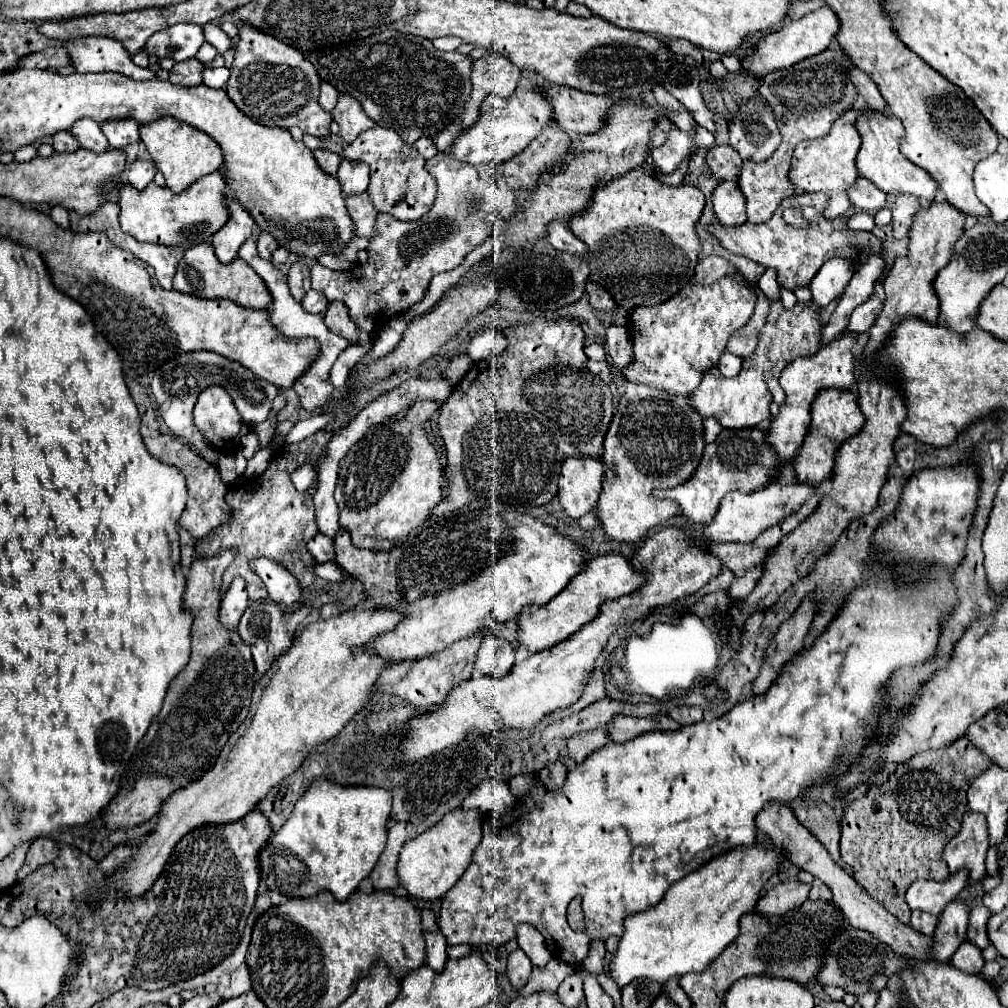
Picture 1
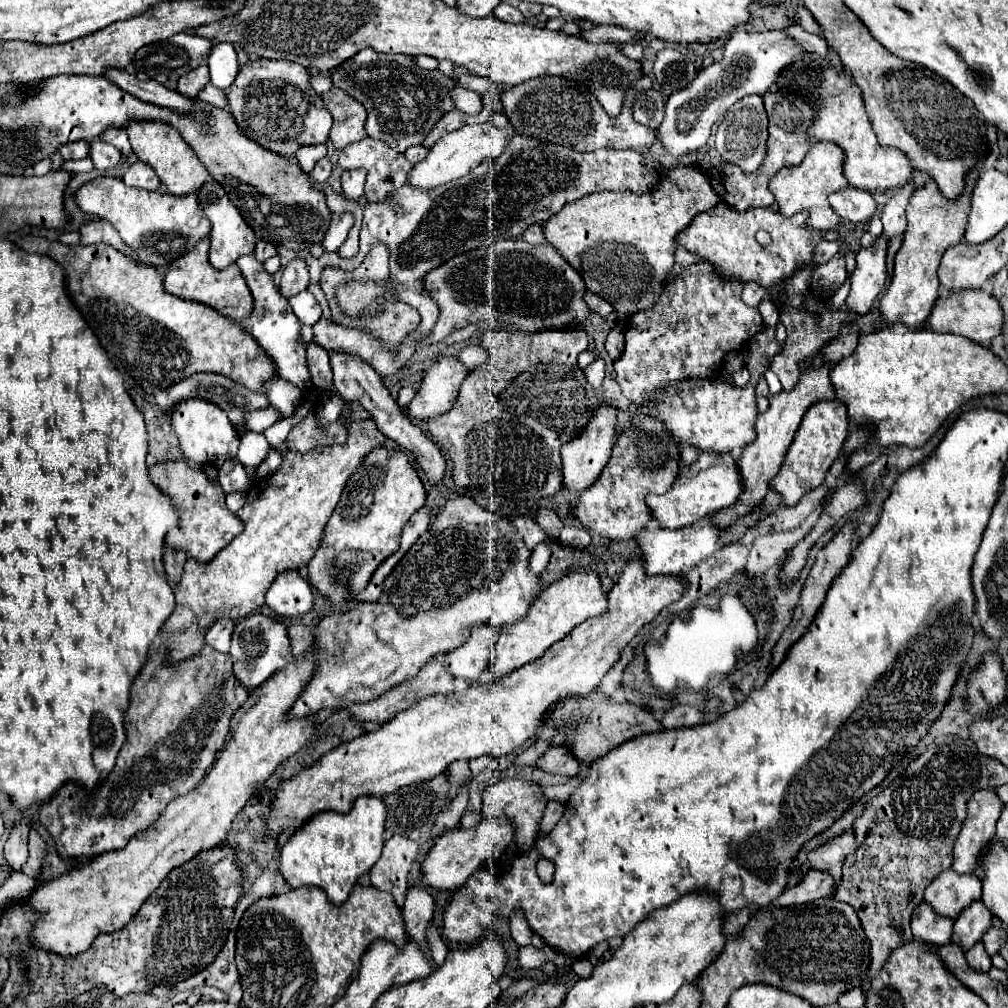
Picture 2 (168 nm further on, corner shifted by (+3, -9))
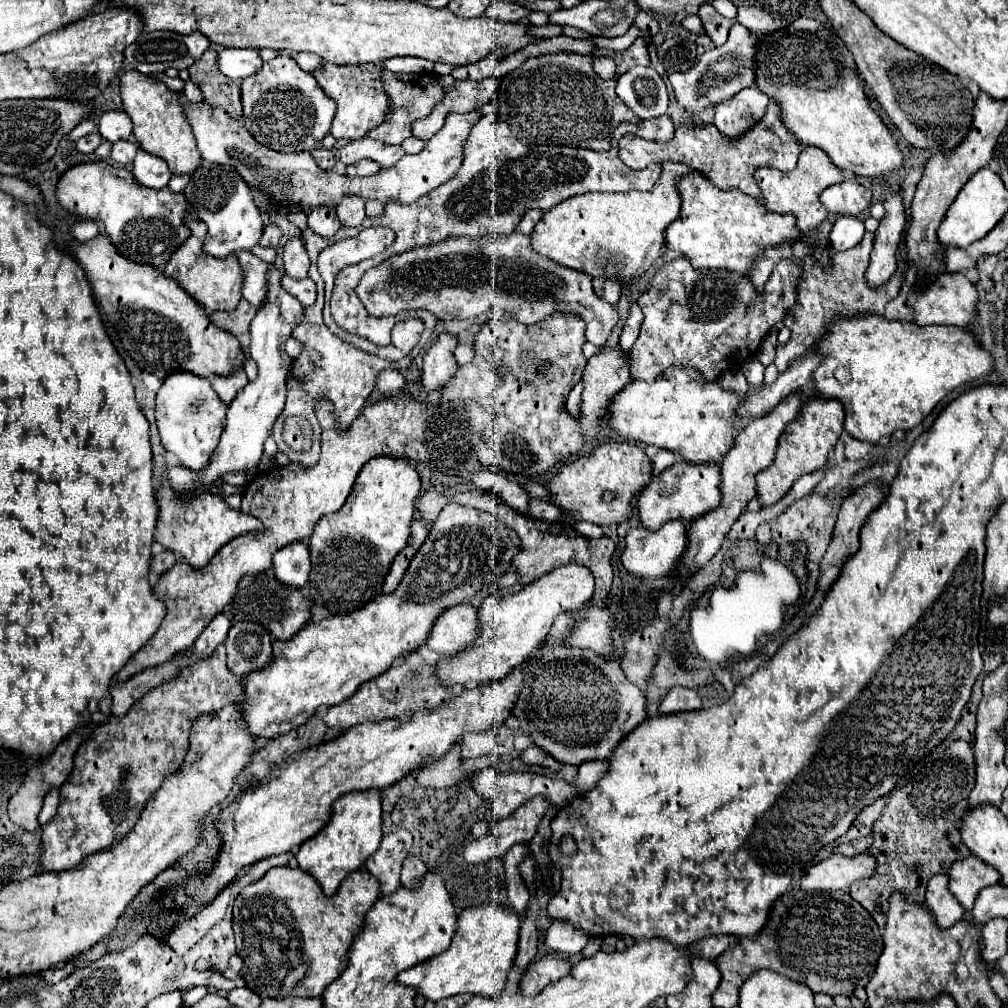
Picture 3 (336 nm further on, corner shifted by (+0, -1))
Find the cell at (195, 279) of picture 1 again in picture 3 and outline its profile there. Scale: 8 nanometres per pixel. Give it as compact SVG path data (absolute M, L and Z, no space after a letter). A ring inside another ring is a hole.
M187 218L185 224L191 230L191 236L181 244L181 248L177 248L177 252L173 252L171 260L165 266L165 276L171 276L173 280L177 280L177 284L191 294L207 312L217 312L217 310L233 310L237 308L237 304L241 302L241 284L243 284L243 272L239 266L239 260L235 256L227 256L223 260L213 258L213 256L205 256L203 252L203 240L207 236L207 228L205 222L195 220L195 218Z

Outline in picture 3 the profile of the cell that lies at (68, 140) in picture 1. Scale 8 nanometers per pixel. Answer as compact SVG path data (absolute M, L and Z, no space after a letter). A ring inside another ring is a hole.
M93 130L91 134L79 138L79 140L75 142L75 148L77 148L79 152L83 152L83 154L91 154L99 144L101 144L101 134L99 134L97 130Z

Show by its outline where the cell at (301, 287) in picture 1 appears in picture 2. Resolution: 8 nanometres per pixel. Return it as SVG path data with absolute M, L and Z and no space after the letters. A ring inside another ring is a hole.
M300 258L290 260L284 268L282 268L282 282L280 282L280 294L284 298L296 296L298 292L308 288L308 268L306 262Z

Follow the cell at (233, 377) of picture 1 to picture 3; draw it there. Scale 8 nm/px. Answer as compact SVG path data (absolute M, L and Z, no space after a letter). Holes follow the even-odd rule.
M237 370L235 374L231 376L211 376L209 378L213 390L219 394L219 398L225 402L225 404L231 404L233 402L233 396L237 396L237 392L241 388L245 388L245 384L249 382L245 372L243 370Z

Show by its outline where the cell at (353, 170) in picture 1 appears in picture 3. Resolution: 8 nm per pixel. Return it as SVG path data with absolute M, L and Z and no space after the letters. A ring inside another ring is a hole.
M361 160L357 164L351 164L347 166L347 174L353 176L353 178L363 178L363 176L373 176L381 170L381 166L375 162L375 160Z

